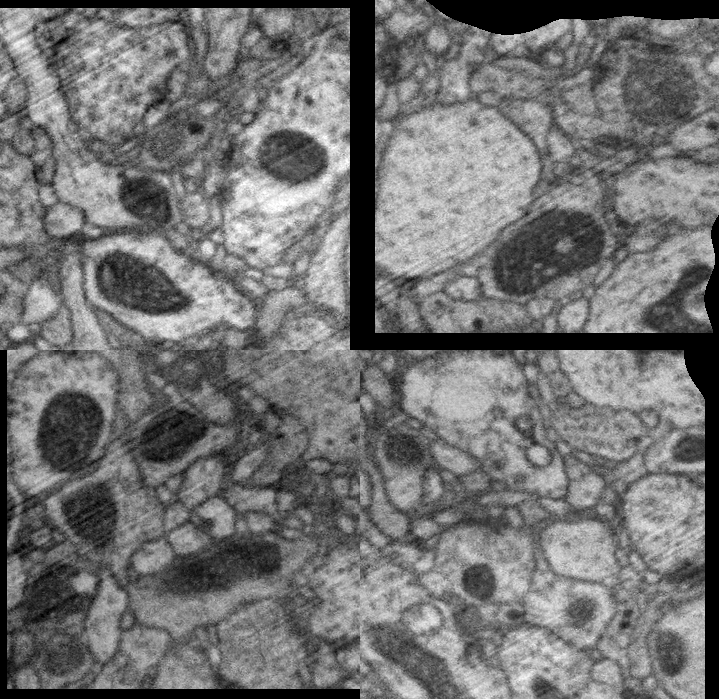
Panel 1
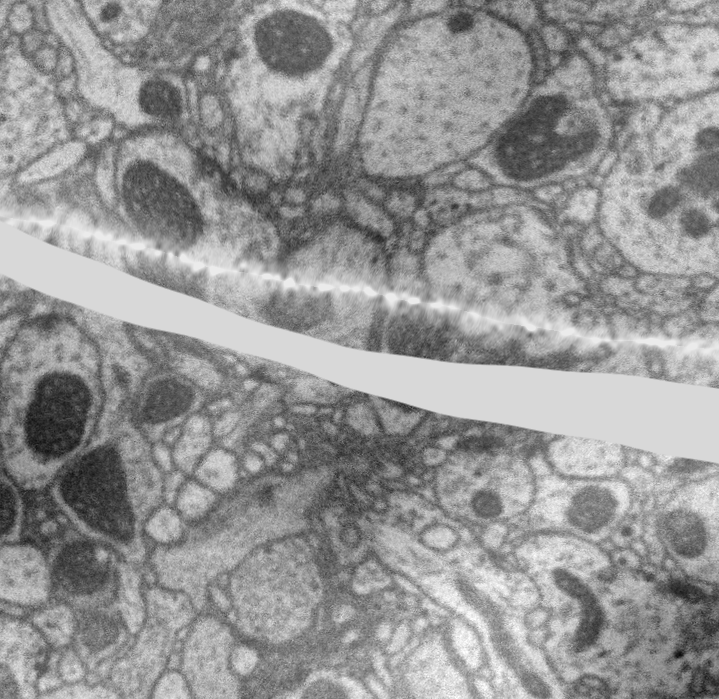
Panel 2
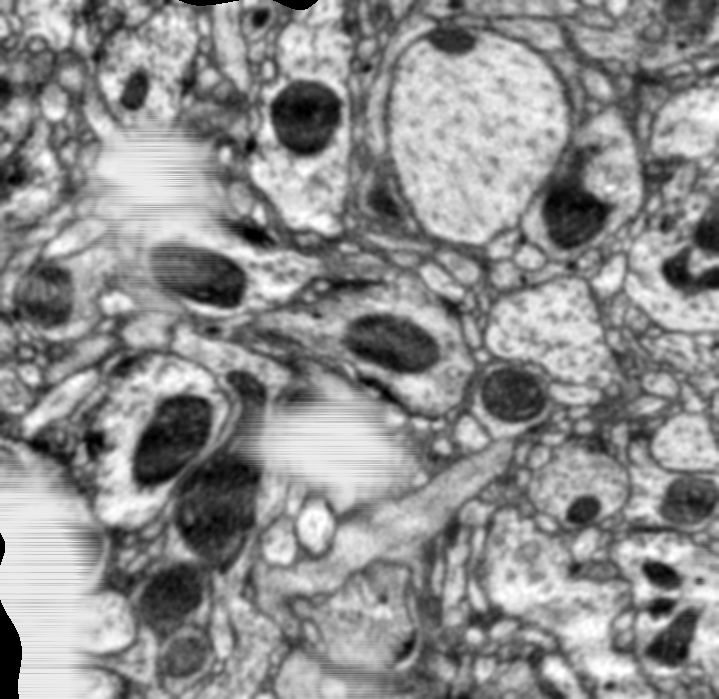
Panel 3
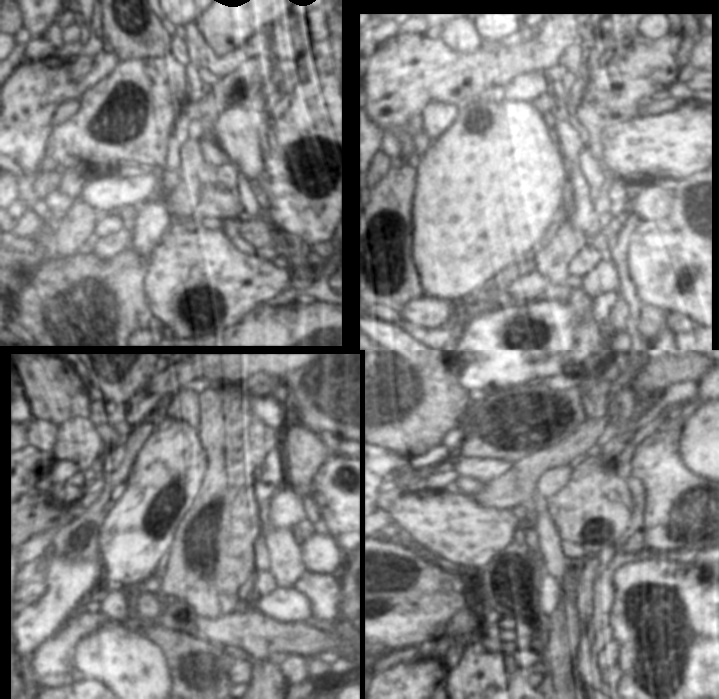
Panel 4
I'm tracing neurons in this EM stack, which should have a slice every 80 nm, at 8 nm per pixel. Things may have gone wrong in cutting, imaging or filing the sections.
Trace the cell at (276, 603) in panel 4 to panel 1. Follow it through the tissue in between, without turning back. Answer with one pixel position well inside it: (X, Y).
(154, 556)

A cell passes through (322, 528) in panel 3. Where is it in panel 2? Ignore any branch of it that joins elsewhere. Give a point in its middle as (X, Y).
(193, 501)

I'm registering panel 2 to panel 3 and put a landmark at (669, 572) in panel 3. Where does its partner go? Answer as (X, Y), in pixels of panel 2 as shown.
(572, 578)

